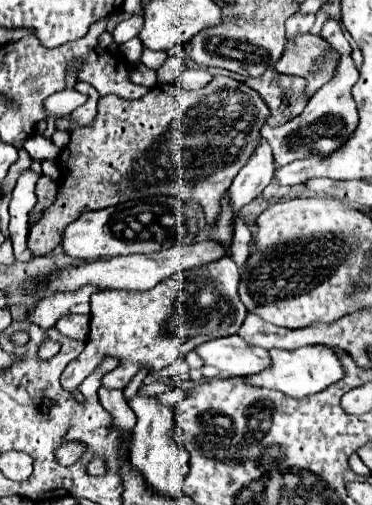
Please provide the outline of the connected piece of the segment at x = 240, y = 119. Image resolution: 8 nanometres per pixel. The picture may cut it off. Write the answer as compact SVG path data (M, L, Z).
M216 76L200 90L184 90L172 82L154 86L138 100L102 96L98 114L88 126L76 126L70 116L56 120L56 128L70 132L70 144L58 156L64 180L56 202L28 232L32 256L50 254L60 244L64 228L80 214L156 194L196 202L206 212L208 224L214 224L220 214L220 194L252 156L260 124L268 116L268 106L252 88Z

